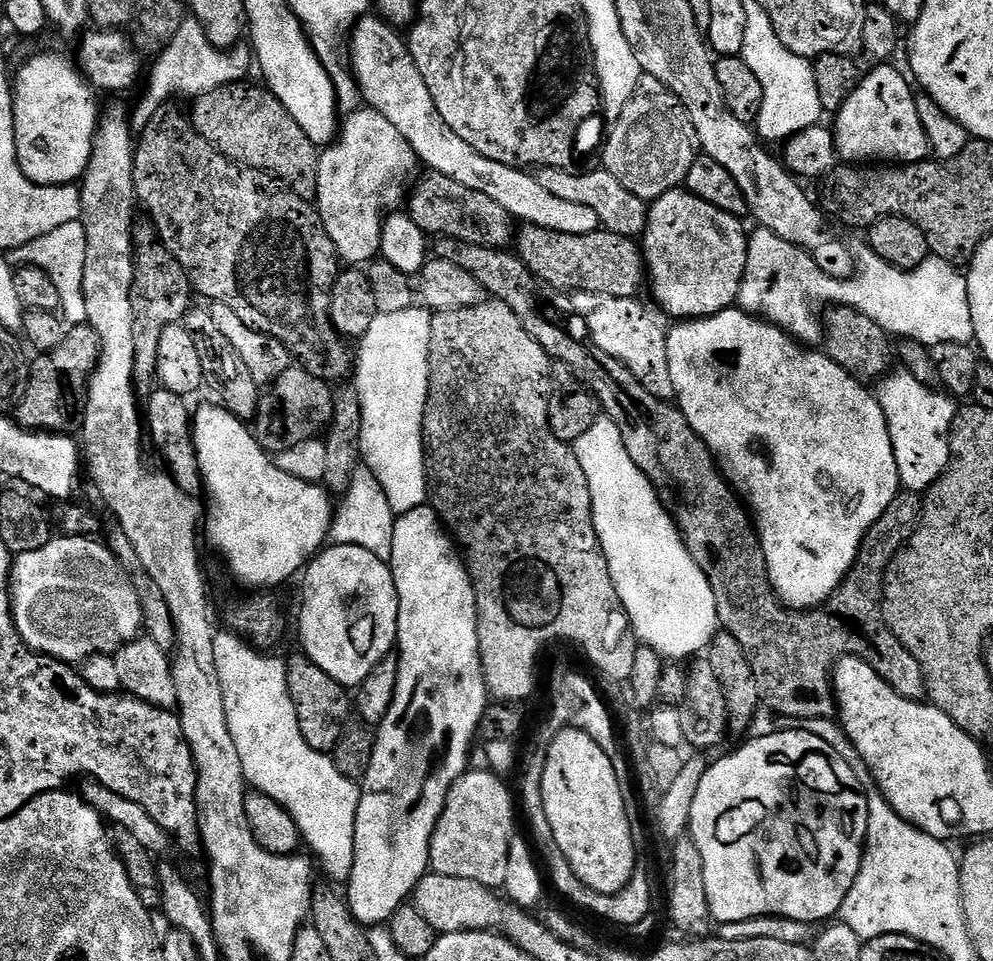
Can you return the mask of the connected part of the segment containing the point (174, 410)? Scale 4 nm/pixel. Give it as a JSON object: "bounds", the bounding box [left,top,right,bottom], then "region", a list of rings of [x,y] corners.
{"bounds":[146,387,205,498],"region":[[[162,387],[155,389],[156,393],[148,400],[148,412],[146,408],[146,436],[156,447],[158,455],[164,459],[163,467],[168,476],[182,494],[200,498],[205,495],[204,476],[200,472],[200,463],[196,453],[196,443],[192,437],[192,421],[194,419],[193,409],[188,409],[189,401],[183,396],[174,394]]]}

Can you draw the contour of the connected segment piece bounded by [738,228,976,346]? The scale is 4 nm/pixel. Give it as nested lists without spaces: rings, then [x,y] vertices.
[[[760,228],[756,233],[748,236],[748,257],[740,287],[738,307],[741,312],[767,320],[775,328],[781,328],[786,335],[804,346],[816,346],[822,340],[822,320],[818,312],[816,316],[815,310],[812,309],[815,300],[824,304],[823,306],[853,308],[878,326],[882,326],[882,330],[892,338],[917,340],[929,346],[942,342],[971,345],[975,341],[976,331],[968,301],[968,282],[963,271],[954,270],[953,265],[931,262],[927,259],[919,268],[903,272],[901,268],[890,266],[885,260],[878,258],[878,254],[874,254],[871,250],[863,251],[855,253],[852,275],[846,280],[839,280],[817,268],[814,258],[803,248],[778,238],[778,234],[770,230]]]

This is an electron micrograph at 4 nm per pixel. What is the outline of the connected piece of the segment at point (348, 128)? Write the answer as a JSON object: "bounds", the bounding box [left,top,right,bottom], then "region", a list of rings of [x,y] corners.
{"bounds":[314,106,418,266],"region":[[[360,106],[345,116],[348,117],[345,120],[343,117],[336,139],[320,152],[314,207],[320,213],[326,234],[330,234],[330,242],[334,242],[337,257],[348,263],[345,265],[364,266],[380,256],[384,218],[405,203],[410,181],[417,175],[418,161],[410,142],[406,142],[401,132],[373,108]]]}

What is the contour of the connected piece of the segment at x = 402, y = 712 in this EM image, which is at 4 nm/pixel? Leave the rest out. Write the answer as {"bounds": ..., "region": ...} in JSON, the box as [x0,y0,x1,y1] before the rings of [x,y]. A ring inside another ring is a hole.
{"bounds":[346,506,490,926],"region":[[[431,506],[396,516],[390,567],[398,590],[395,642],[398,680],[390,710],[386,710],[386,718],[382,718],[374,732],[376,745],[370,758],[370,770],[362,781],[354,826],[354,866],[346,881],[348,909],[353,918],[365,926],[380,926],[391,921],[401,904],[415,892],[420,879],[429,875],[432,834],[455,780],[469,771],[472,739],[477,739],[480,719],[490,703],[480,661],[472,576],[457,545],[441,524],[440,515]]]}

